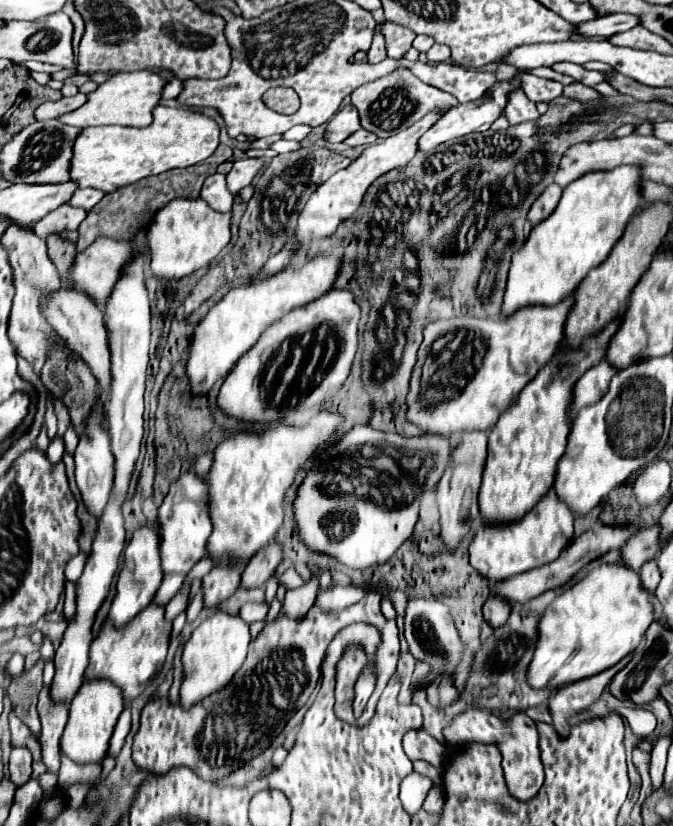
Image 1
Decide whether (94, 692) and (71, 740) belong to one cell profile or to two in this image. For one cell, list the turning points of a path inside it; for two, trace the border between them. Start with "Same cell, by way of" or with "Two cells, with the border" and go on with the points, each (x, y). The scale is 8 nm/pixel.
Same cell, by way of (75, 718)

